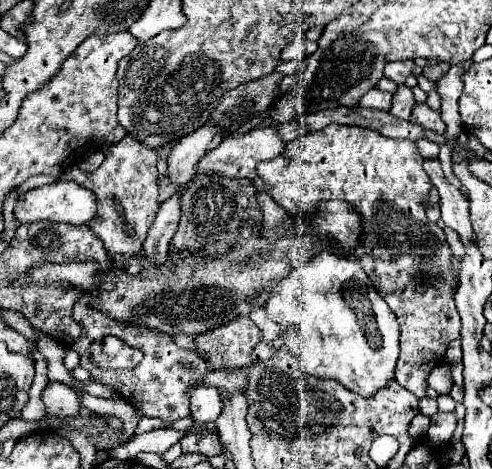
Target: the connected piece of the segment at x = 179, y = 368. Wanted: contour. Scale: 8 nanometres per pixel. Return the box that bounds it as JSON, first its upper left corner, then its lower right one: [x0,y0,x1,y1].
[72,294,208,422]

